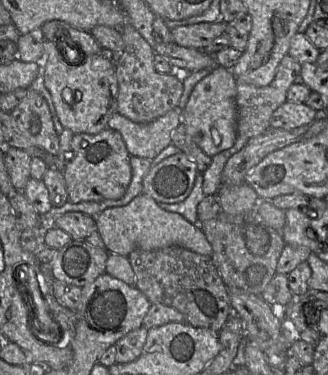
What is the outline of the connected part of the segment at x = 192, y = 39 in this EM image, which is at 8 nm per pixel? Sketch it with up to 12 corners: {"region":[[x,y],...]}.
{"region":[[226,22],[171,29],[176,44],[201,50],[225,34]]}

